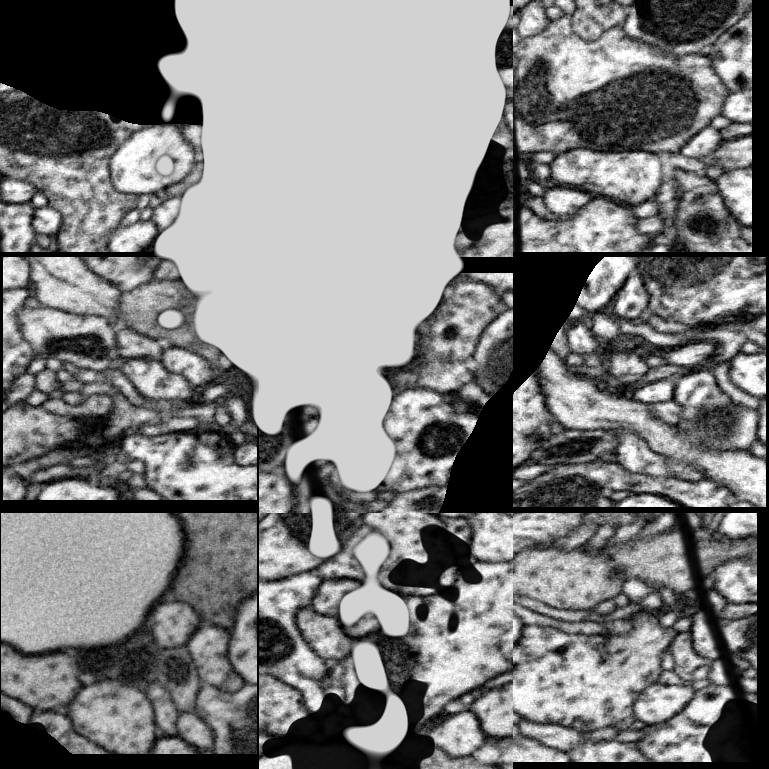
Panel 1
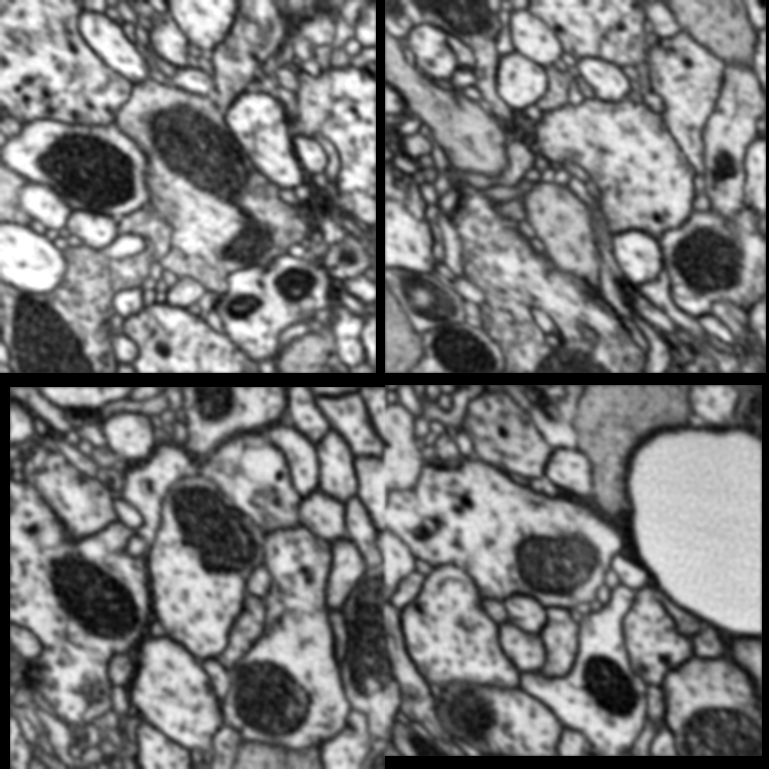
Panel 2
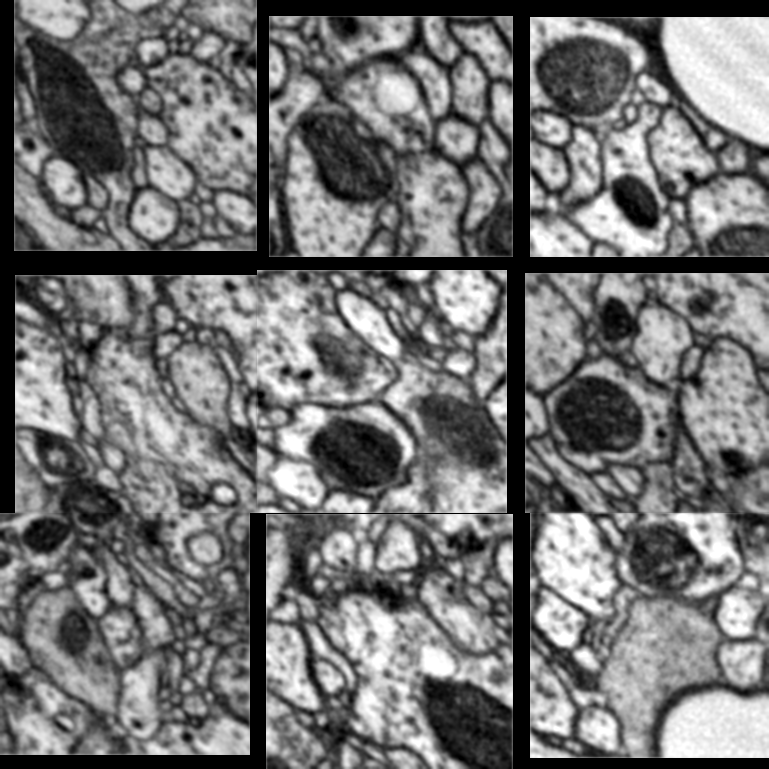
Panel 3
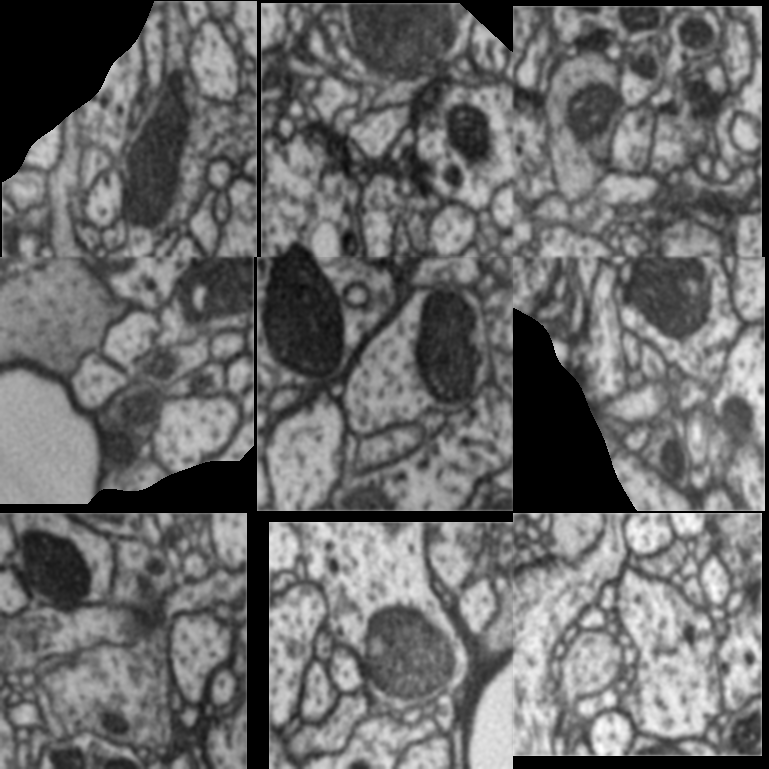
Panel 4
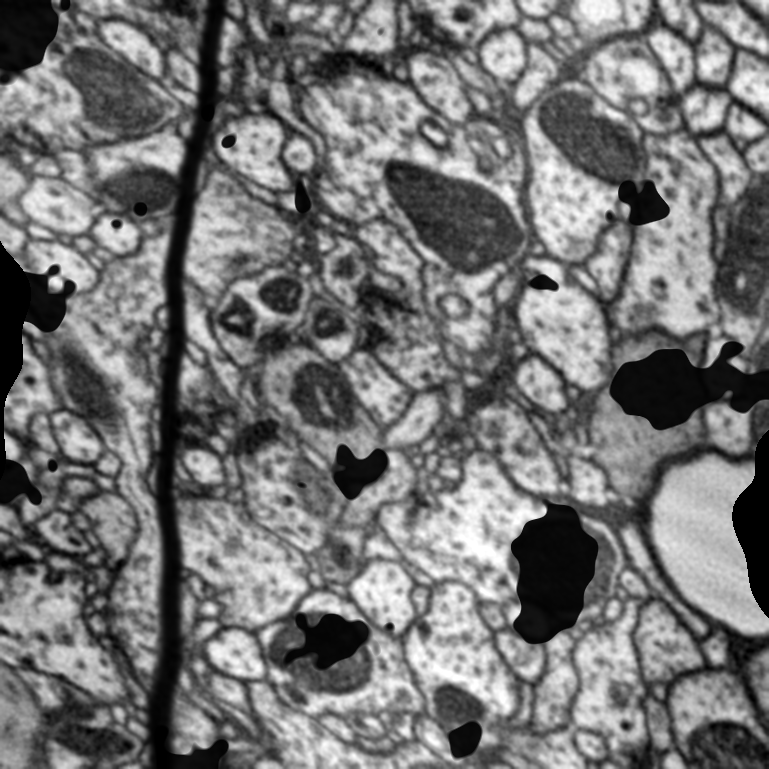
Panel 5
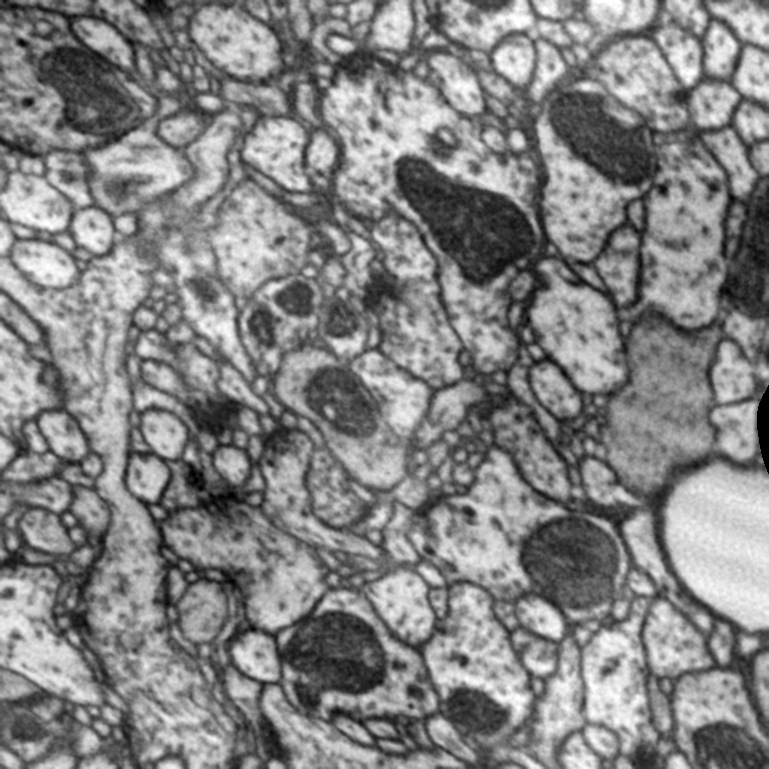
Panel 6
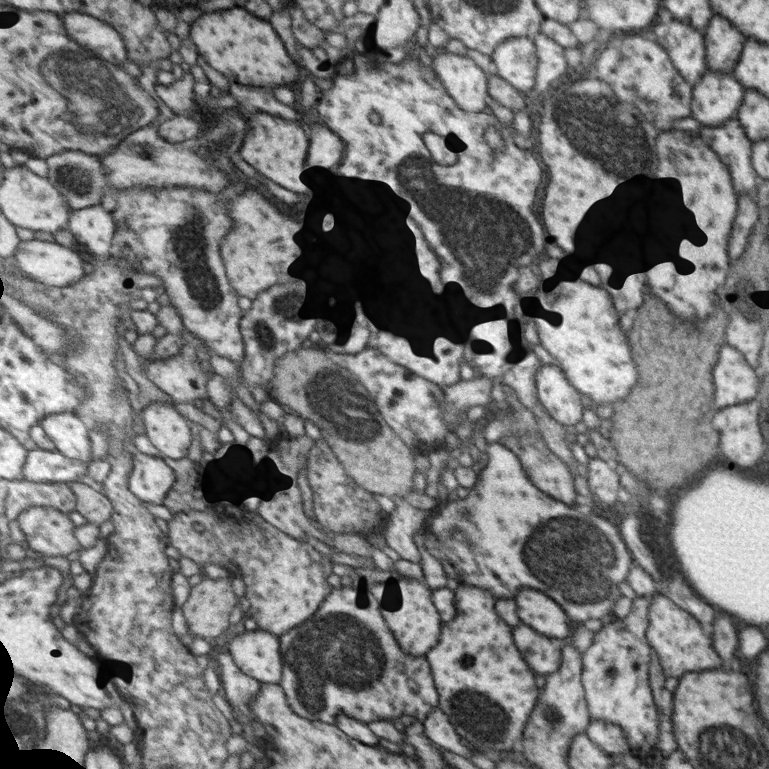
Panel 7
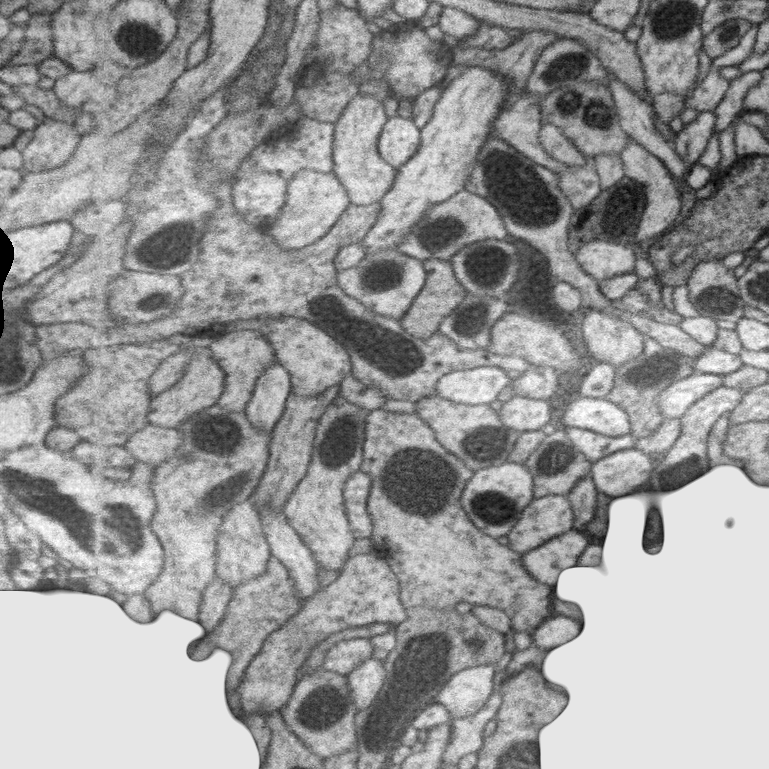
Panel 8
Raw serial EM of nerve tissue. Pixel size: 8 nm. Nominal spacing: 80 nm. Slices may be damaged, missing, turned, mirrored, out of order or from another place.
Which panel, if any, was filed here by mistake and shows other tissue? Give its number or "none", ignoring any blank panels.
8

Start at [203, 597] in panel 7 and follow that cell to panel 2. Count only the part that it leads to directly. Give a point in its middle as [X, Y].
[562, 219]

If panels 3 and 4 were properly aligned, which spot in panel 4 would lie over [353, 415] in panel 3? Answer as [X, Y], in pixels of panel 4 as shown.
[75, 529]

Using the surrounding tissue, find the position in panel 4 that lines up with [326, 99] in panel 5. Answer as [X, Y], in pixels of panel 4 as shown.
[297, 151]

